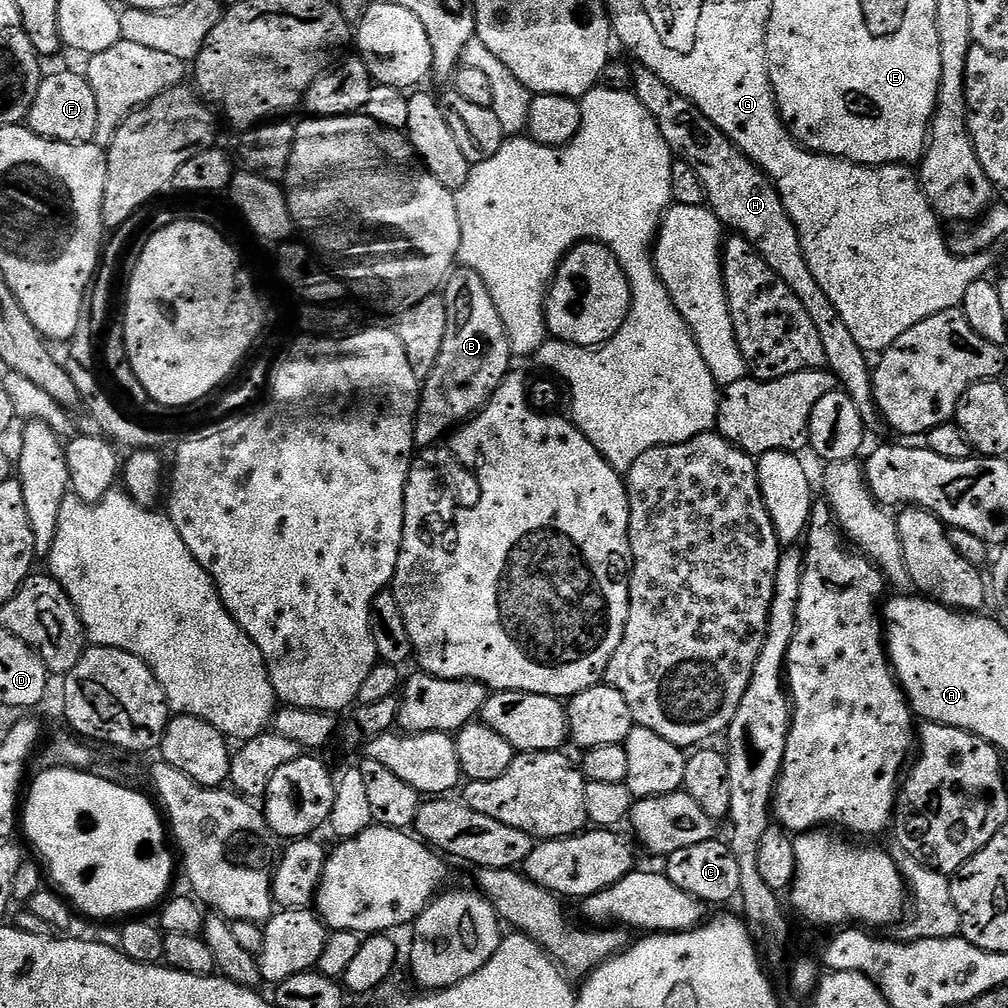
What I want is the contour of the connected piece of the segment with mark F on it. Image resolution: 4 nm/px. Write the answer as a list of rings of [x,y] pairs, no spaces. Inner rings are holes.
[[[56,72],[45,75],[38,86],[34,106],[30,106],[27,127],[34,134],[47,140],[57,140],[63,144],[90,144],[95,141],[98,130],[98,102],[90,86],[87,75],[76,72]]]

